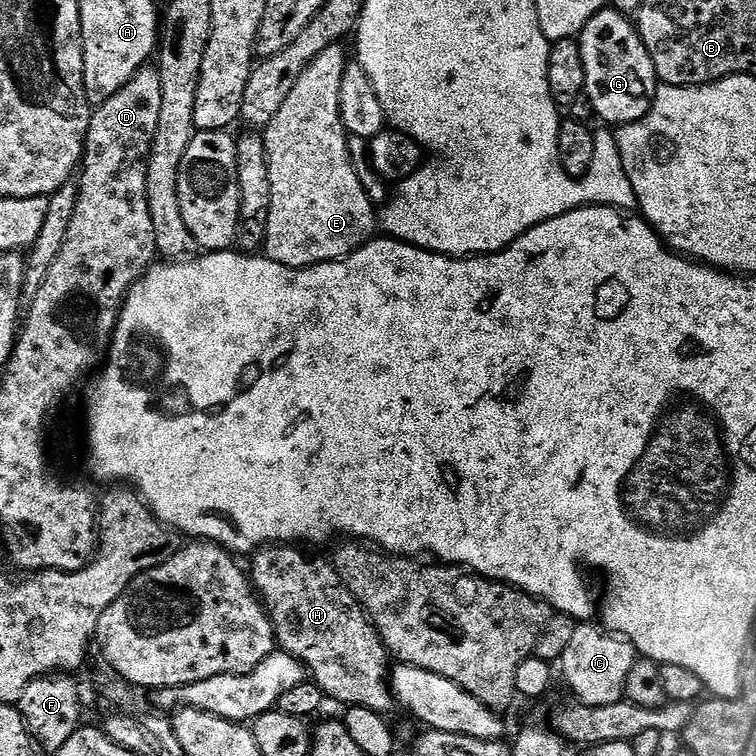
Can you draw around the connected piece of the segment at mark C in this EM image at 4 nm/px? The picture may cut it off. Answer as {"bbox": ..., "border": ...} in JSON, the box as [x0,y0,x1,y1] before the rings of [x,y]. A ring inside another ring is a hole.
{"bbox":[558,622,638,706],"border":[[[592,622],[577,623],[574,638],[559,658],[558,672],[564,675],[568,688],[575,699],[586,706],[614,706],[625,699],[626,677],[638,658],[636,648],[629,640],[615,635]]]}

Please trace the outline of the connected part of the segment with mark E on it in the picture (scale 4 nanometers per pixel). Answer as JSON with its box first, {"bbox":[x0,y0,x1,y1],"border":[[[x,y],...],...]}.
{"bbox":[262,42,378,268],"border":[[[340,42],[331,44],[330,47],[326,50],[322,50],[322,52],[306,66],[306,70],[302,70],[302,78],[298,78],[298,82],[294,82],[294,90],[290,90],[290,95],[286,98],[286,102],[282,102],[282,110],[278,110],[278,114],[274,114],[274,118],[262,132],[264,145],[266,146],[268,169],[270,170],[270,210],[268,211],[268,221],[266,222],[263,251],[266,253],[268,259],[278,262],[282,266],[290,266],[291,268],[312,268],[315,264],[344,260],[347,256],[357,252],[362,245],[367,244],[369,240],[373,239],[375,232],[372,231],[378,228],[377,209],[374,207],[372,199],[366,194],[362,182],[358,182],[358,174],[354,174],[354,166],[352,165],[350,150],[348,149],[349,135],[345,132],[342,122],[340,121],[338,94],[342,88],[344,67],[350,62],[349,57],[344,57],[344,46],[345,45]]]}

